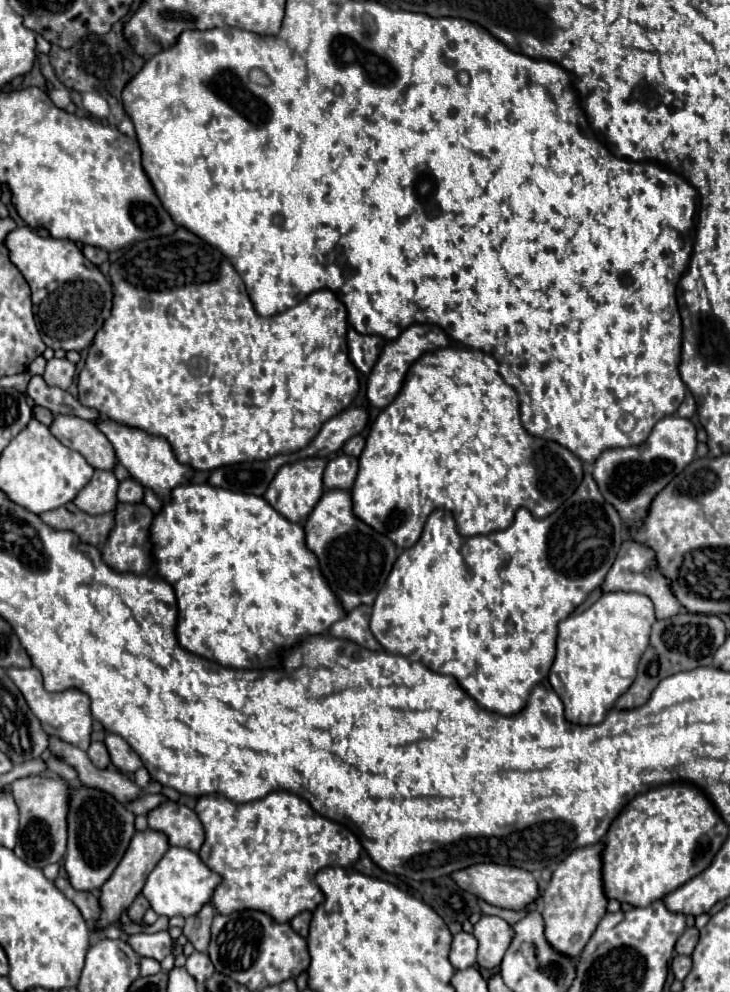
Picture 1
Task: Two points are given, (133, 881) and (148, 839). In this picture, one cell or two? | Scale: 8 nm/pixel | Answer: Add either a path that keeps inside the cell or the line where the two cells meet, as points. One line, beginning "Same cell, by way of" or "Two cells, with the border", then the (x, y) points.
Same cell, by way of (136, 874), (149, 859)

